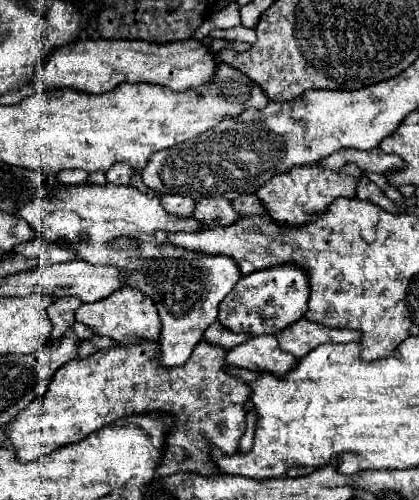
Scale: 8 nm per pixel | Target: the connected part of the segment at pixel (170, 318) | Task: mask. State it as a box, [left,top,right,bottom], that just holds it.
[17,182,243,368]

